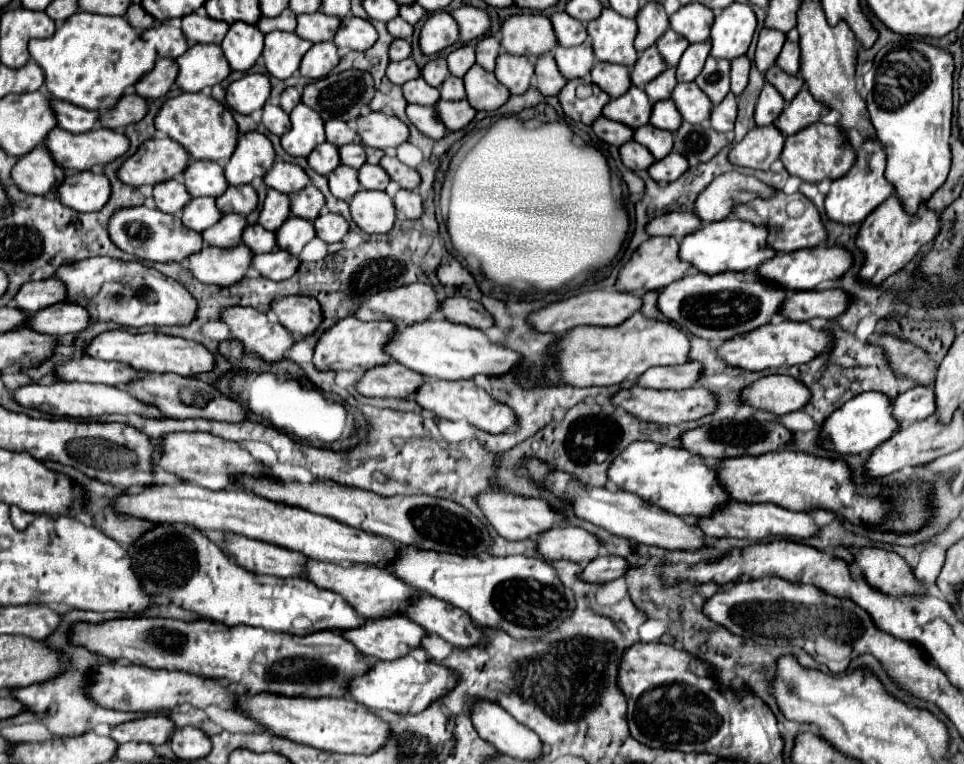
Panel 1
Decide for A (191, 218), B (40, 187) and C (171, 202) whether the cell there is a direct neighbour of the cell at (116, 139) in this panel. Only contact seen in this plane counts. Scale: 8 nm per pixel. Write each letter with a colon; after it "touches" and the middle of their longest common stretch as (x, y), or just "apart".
A: apart
B: touches (53, 158)
C: apart

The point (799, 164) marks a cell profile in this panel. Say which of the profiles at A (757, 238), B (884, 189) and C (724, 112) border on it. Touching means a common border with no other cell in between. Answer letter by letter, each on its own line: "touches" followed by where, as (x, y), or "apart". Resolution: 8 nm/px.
A: apart
B: touches (849, 168)
C: apart

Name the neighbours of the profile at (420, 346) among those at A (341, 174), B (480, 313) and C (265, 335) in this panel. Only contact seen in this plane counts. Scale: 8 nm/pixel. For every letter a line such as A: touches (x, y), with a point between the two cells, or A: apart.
A: apart
B: touches (459, 323)
C: apart

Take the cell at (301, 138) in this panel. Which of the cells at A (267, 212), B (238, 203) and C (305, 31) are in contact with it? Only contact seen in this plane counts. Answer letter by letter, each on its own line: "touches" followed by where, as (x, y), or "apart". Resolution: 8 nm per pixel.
A: apart
B: apart
C: apart

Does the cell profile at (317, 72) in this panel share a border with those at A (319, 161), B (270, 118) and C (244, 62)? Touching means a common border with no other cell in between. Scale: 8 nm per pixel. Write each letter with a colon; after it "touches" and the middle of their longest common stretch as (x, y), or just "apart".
A: apart
B: apart
C: apart

